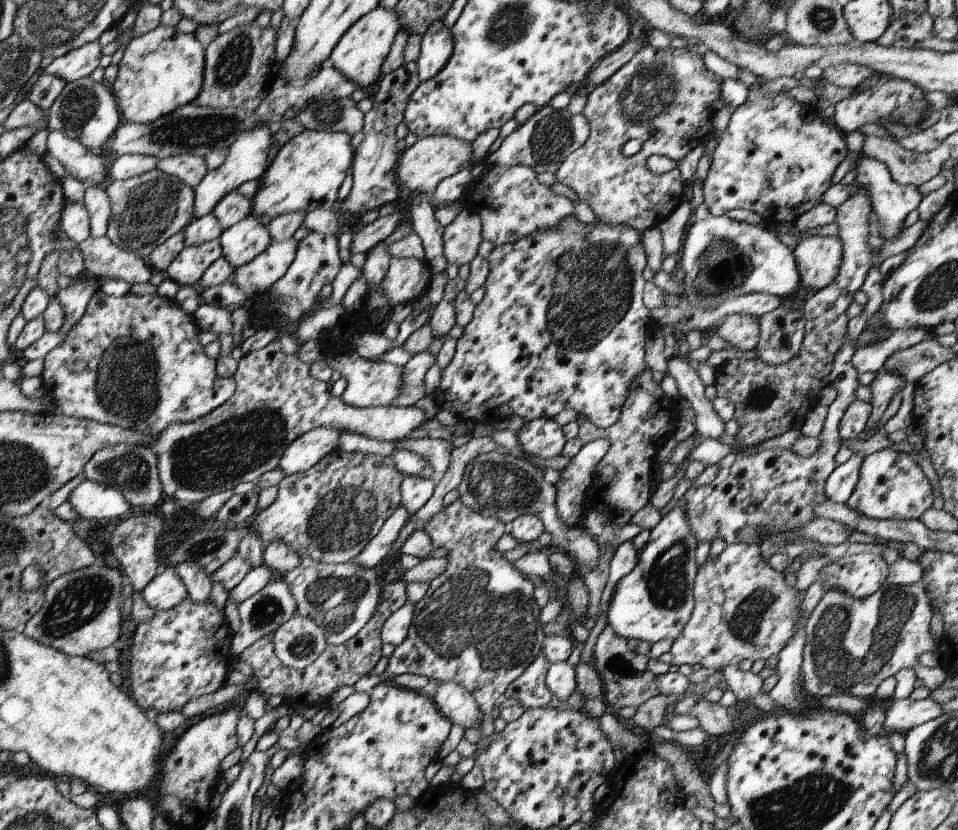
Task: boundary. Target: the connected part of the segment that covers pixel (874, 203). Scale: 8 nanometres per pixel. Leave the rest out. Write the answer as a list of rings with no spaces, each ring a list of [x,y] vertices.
[[[861,152],[861,158],[857,160],[855,172],[857,172],[857,184],[863,186],[863,188],[867,190],[867,194],[869,194],[871,208],[873,208],[873,212],[877,214],[877,224],[875,224],[875,226],[877,226],[877,228],[881,226],[883,240],[889,240],[889,238],[897,236],[899,232],[903,232],[903,230],[901,230],[901,224],[903,224],[905,216],[907,216],[909,212],[913,212],[913,210],[917,210],[917,208],[919,208],[919,202],[923,200],[921,194],[917,192],[917,188],[915,188],[915,186],[899,186],[899,184],[895,184],[895,182],[891,180],[891,174],[889,174],[887,166],[881,164],[881,162],[877,162],[875,158],[863,156],[863,152]]]

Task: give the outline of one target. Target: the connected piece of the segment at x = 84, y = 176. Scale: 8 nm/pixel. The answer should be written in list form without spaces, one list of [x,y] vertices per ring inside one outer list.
[[[47,130],[47,152],[51,158],[59,162],[59,166],[73,174],[75,180],[79,180],[85,190],[89,186],[103,184],[105,186],[105,158],[101,152],[91,152],[85,146],[81,146],[75,138],[67,138],[65,134],[57,130]]]

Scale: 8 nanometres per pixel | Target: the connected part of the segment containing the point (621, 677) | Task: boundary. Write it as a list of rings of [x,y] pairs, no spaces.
[[[605,624],[605,628],[601,630],[601,634],[595,640],[595,648],[593,648],[593,668],[597,672],[597,676],[601,678],[603,684],[603,702],[607,706],[607,710],[621,710],[621,708],[639,708],[641,704],[645,704],[649,698],[655,696],[671,696],[675,694],[677,698],[685,696],[685,690],[689,686],[689,680],[685,676],[681,676],[679,672],[667,672],[661,676],[651,676],[647,674],[647,662],[649,656],[639,656],[633,654],[627,648],[627,638],[615,636],[615,632],[611,630],[609,624]]]

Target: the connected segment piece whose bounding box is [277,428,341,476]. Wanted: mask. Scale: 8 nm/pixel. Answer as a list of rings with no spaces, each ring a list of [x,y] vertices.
[[[315,428],[305,432],[285,448],[277,468],[285,476],[303,474],[305,470],[313,468],[323,456],[339,448],[339,434],[341,432],[335,432],[331,428]]]

